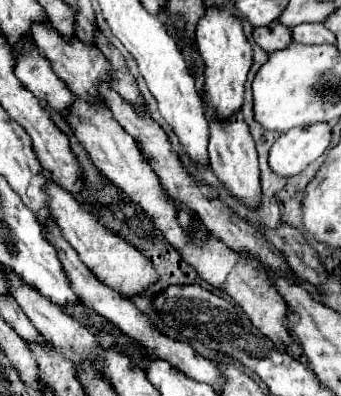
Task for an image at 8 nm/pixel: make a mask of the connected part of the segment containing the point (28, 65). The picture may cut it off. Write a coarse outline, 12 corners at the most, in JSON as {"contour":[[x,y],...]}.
{"contour":[[30,43],[18,55],[16,77],[62,115],[72,91]]}

